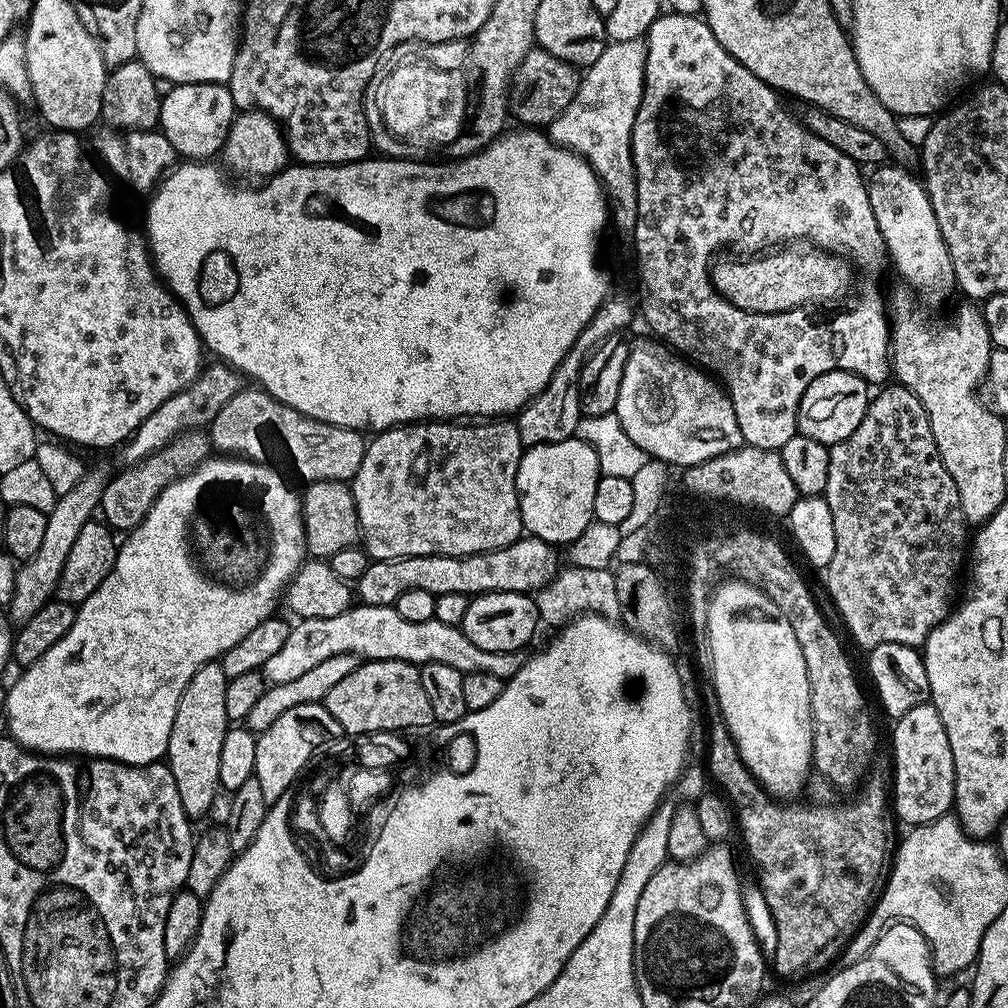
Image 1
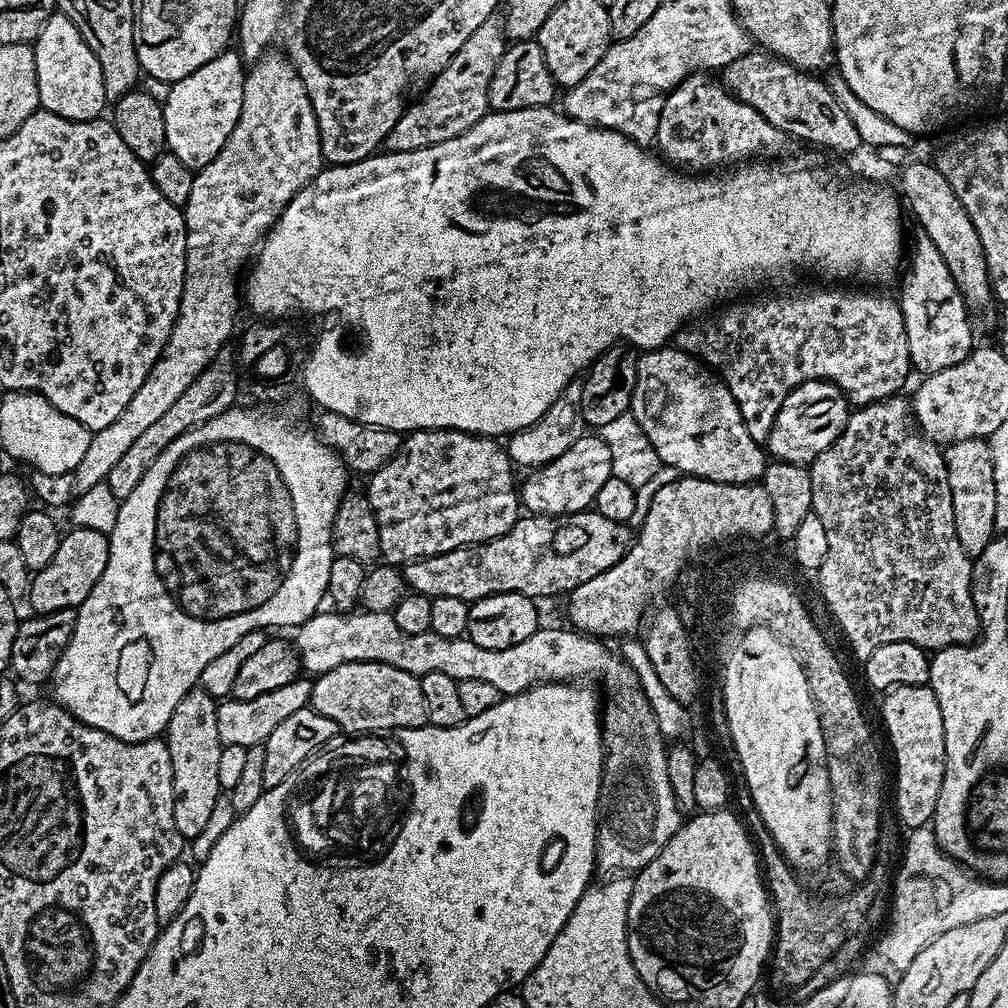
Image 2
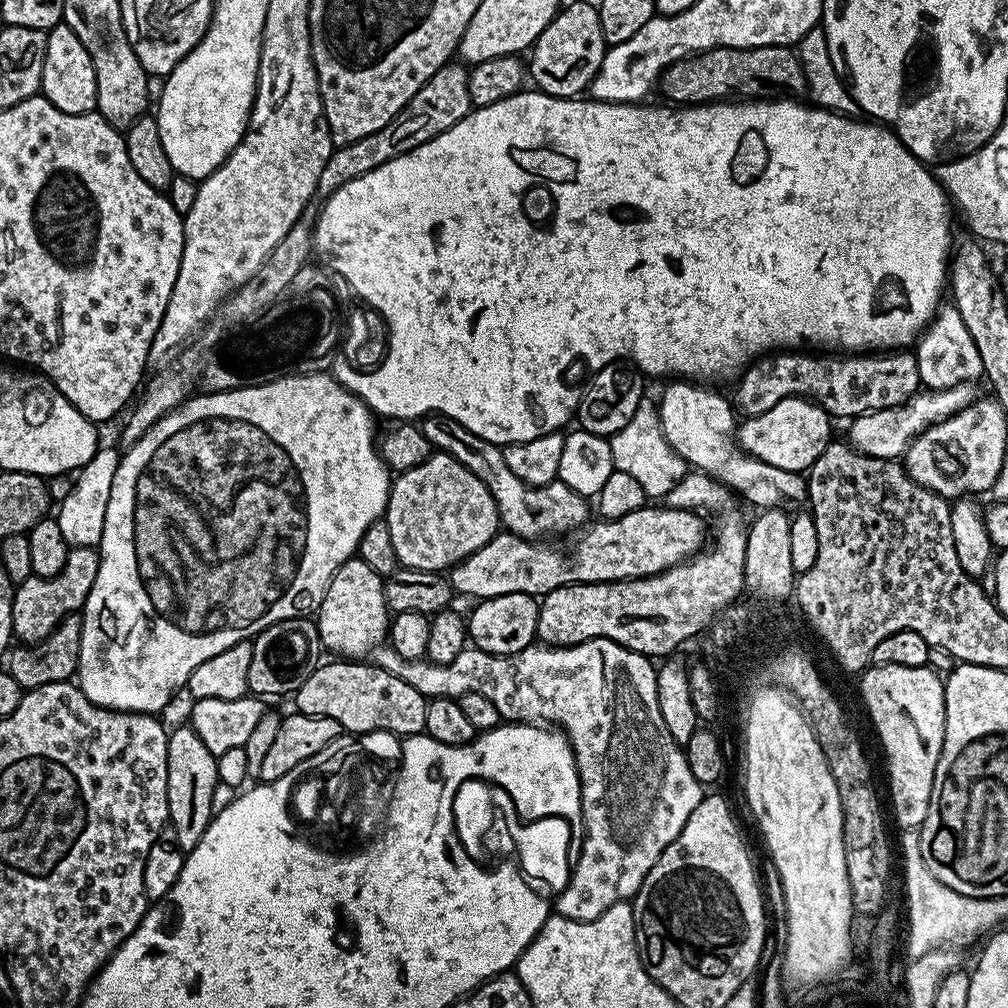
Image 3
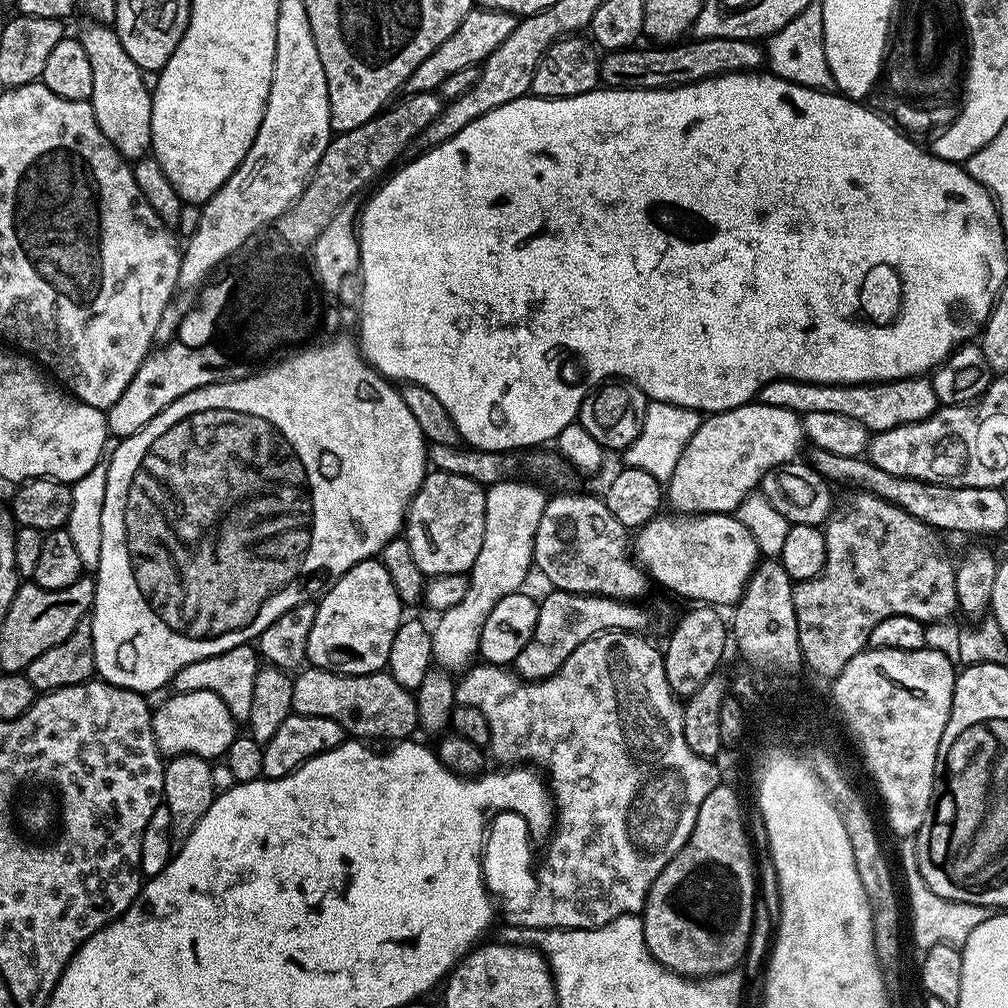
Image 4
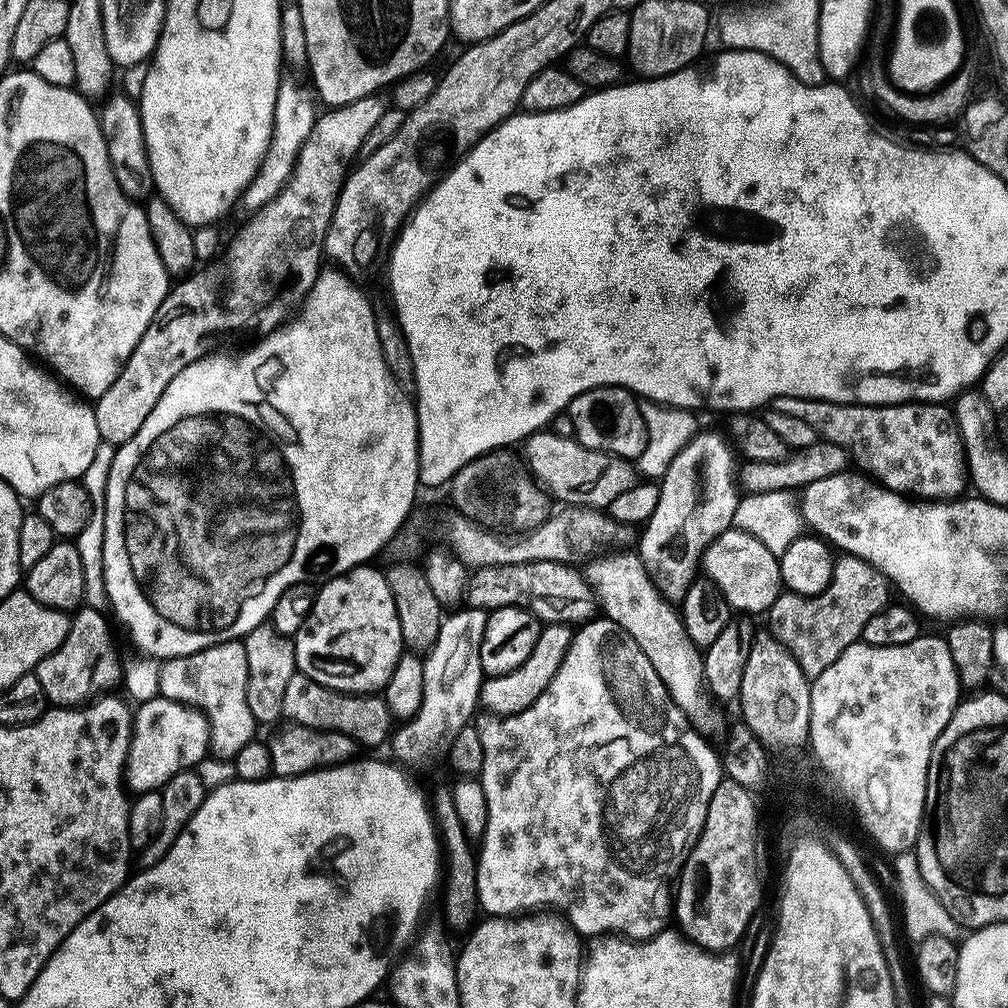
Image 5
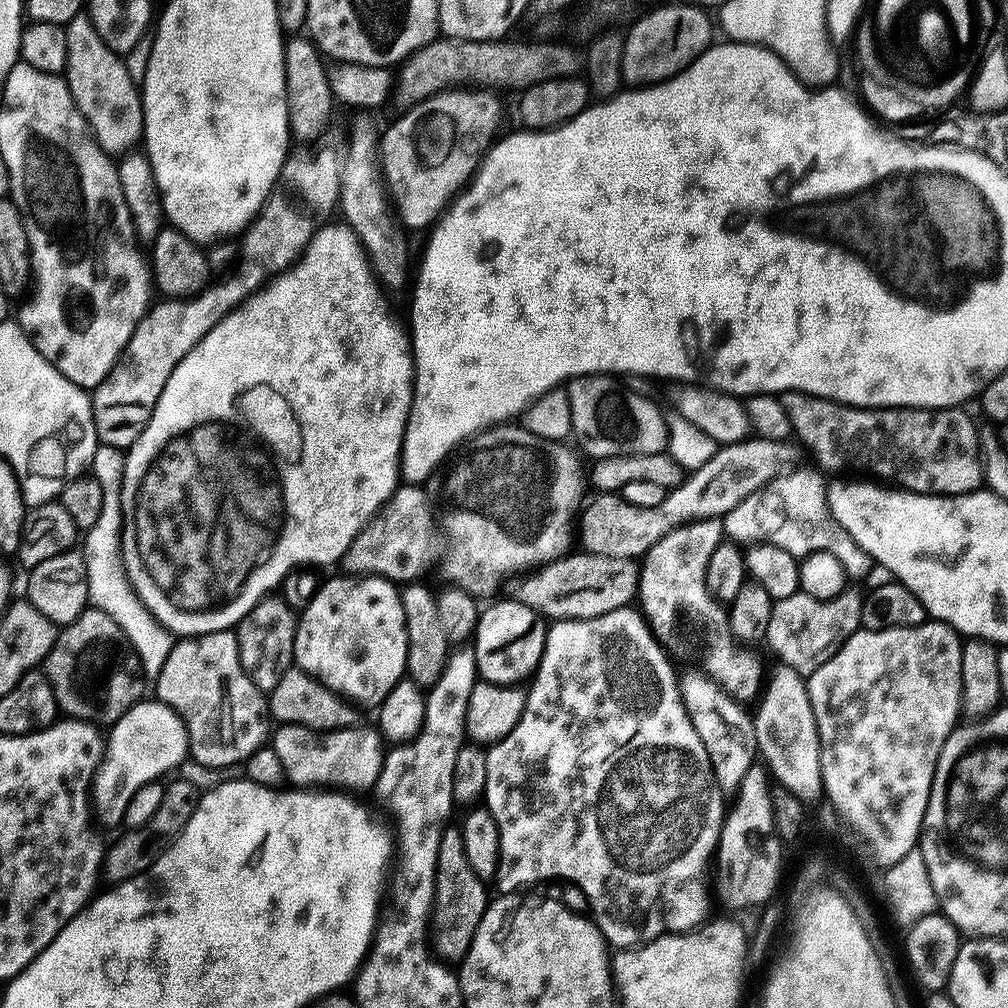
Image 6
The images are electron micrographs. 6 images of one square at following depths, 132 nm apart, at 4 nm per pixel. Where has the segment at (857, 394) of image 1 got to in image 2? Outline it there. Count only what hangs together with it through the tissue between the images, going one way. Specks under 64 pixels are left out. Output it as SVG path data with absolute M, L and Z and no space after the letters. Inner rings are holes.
M808 380L786 394L766 441L767 455L791 464L811 465L815 456L840 437L849 415L848 397L839 386L826 380Z

